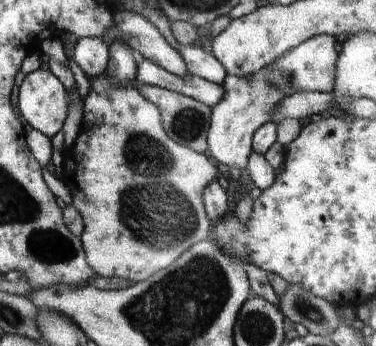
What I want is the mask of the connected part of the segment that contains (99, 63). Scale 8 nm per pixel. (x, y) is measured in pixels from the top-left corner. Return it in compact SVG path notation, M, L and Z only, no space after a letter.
M102 38L78 39L74 49L75 61L84 73L90 78L98 77L105 73L109 62L108 42Z

